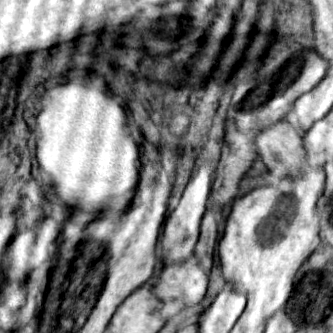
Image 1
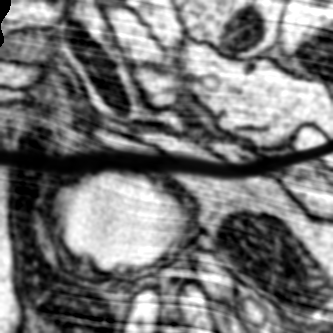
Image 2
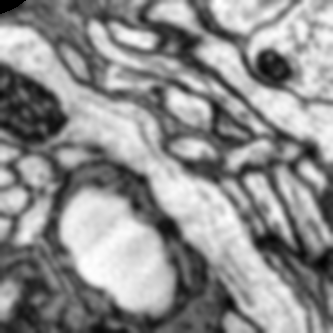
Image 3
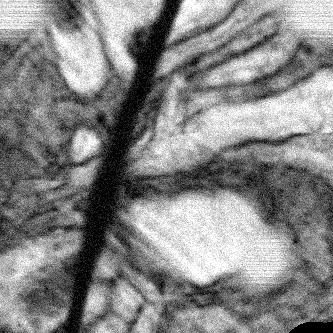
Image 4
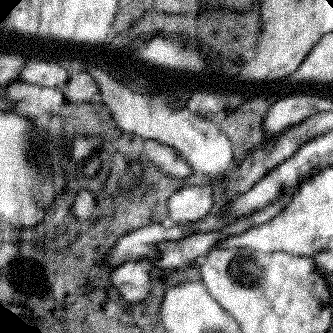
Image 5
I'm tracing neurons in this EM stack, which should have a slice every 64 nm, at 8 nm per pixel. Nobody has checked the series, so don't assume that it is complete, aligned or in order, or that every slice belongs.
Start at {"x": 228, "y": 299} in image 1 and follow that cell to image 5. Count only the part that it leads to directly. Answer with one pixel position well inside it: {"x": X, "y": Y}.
{"x": 132, "y": 280}

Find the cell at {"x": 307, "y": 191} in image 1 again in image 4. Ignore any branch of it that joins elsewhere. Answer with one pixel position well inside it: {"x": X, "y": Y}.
{"x": 192, "y": 2}

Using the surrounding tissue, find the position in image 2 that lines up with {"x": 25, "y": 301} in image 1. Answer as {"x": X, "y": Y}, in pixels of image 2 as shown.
{"x": 261, "y": 306}

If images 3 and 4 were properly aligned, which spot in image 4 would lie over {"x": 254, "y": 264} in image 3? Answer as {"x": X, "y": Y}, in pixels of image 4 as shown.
{"x": 282, "y": 108}

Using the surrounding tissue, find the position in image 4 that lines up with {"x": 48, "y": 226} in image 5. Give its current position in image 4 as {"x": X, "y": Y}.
{"x": 40, "y": 235}

